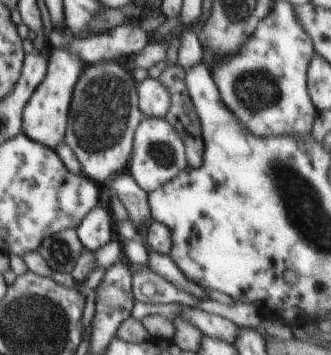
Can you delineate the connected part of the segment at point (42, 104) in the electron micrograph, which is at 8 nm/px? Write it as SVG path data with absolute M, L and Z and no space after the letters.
M50 46L47 51L48 69L44 81L36 87L32 97L28 99L21 119L21 131L32 141L55 150L64 142L68 129L68 116L73 89L85 69L85 63L68 49L56 49Z

